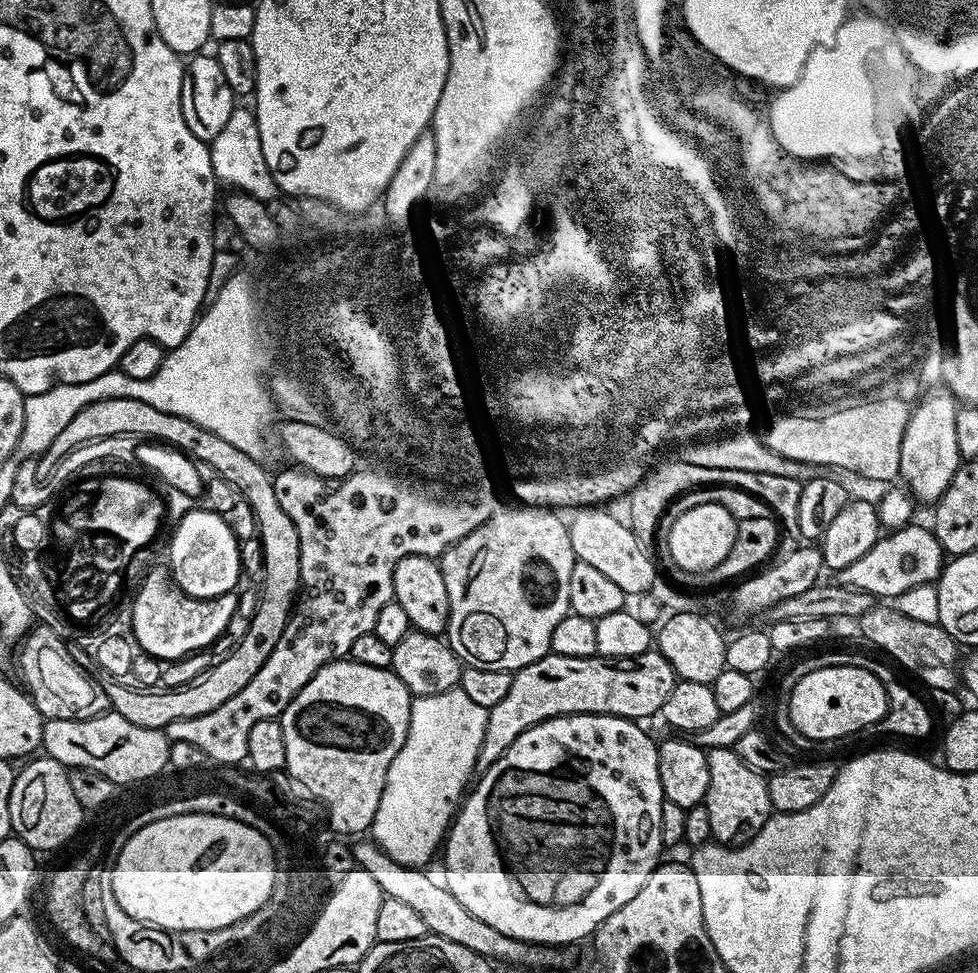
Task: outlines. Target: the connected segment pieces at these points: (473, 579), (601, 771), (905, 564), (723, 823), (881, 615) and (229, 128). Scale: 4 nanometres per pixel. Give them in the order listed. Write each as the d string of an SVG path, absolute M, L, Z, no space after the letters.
M513 506L505 512L497 511L478 530L466 534L454 546L450 546L439 557L438 563L442 570L442 578L446 582L446 594L448 595L448 626L446 629L446 639L454 650L454 654L460 659L461 665L478 670L506 670L507 672L517 672L519 668L530 666L538 658L548 655L552 647L552 635L554 626L562 622L564 616L569 615L570 609L570 570L574 570L576 565L576 555L572 553L572 543L568 533L568 524L560 521L555 511L547 507L523 507Z
M582 712L578 716L555 716L549 720L543 720L541 724L535 724L530 730L526 730L494 762L494 766L483 769L480 781L475 781L474 787L463 797L458 811L446 833L446 847L444 852L444 877L443 883L466 906L474 918L482 918L489 926L494 926L502 934L510 938L528 940L532 944L546 944L549 946L561 946L560 944L572 944L575 940L591 937L592 933L614 910L622 910L642 885L646 878L661 863L662 849L662 806L664 805L664 791L658 774L658 744L651 740L640 729L641 725L635 720L627 720L624 716L592 716L588 712Z
M909 522L904 527L881 535L858 562L850 562L841 572L835 573L835 583L847 588L866 590L877 598L891 598L906 590L914 590L914 586L936 584L940 573L944 571L946 553L938 542L935 531L931 527L923 528L917 522Z
M735 748L707 749L710 766L710 786L704 796L703 804L710 810L710 830L712 840L717 844L739 846L750 842L766 826L769 816L773 815L768 781L755 772L742 758L738 758Z
M877 606L860 616L861 637L868 639L876 648L881 648L892 660L897 660L908 672L913 672L929 689L953 691L958 684L958 661L961 649L945 628L930 622L917 622L906 618L896 608Z
M237 106L232 111L218 138L210 141L210 158L216 179L221 185L229 184L229 189L245 192L265 202L272 202L278 196L272 171L270 166L266 166L266 154L262 154L262 138L258 134L256 113L251 107Z

